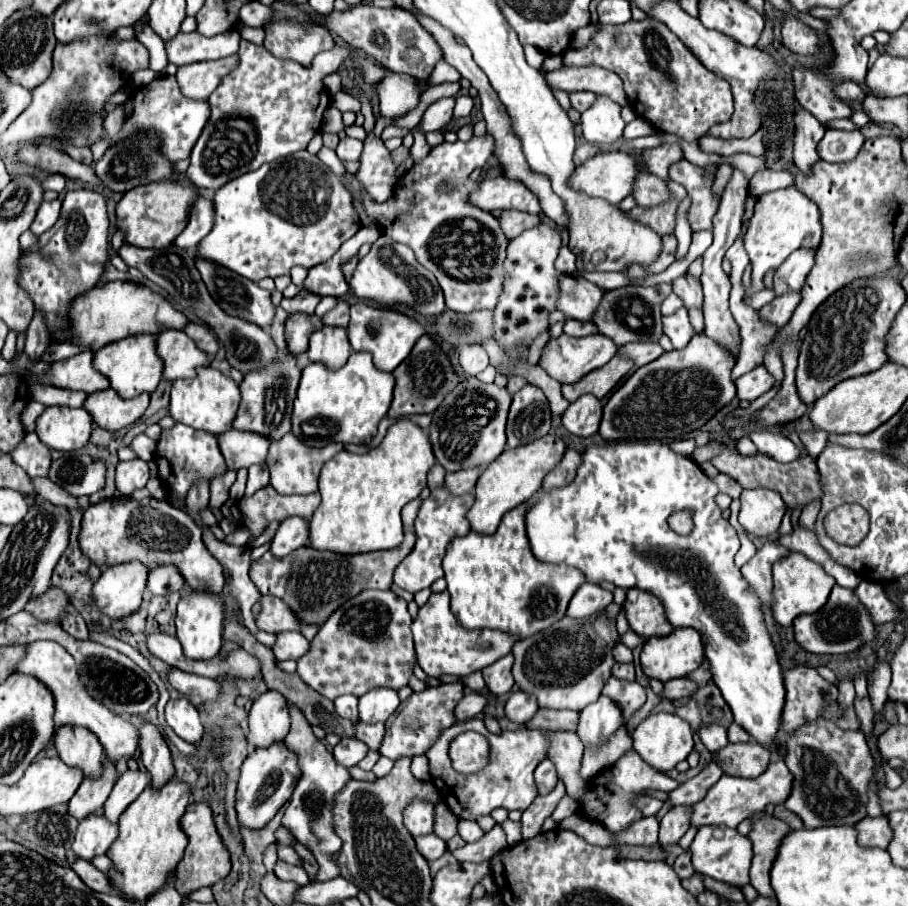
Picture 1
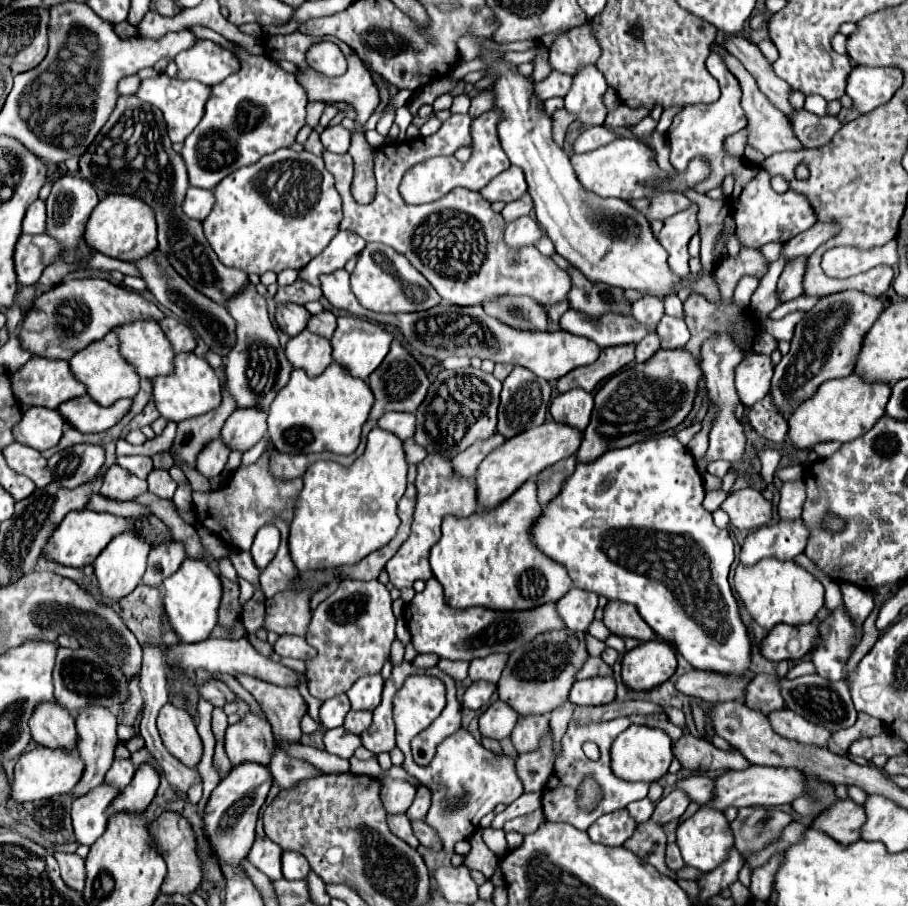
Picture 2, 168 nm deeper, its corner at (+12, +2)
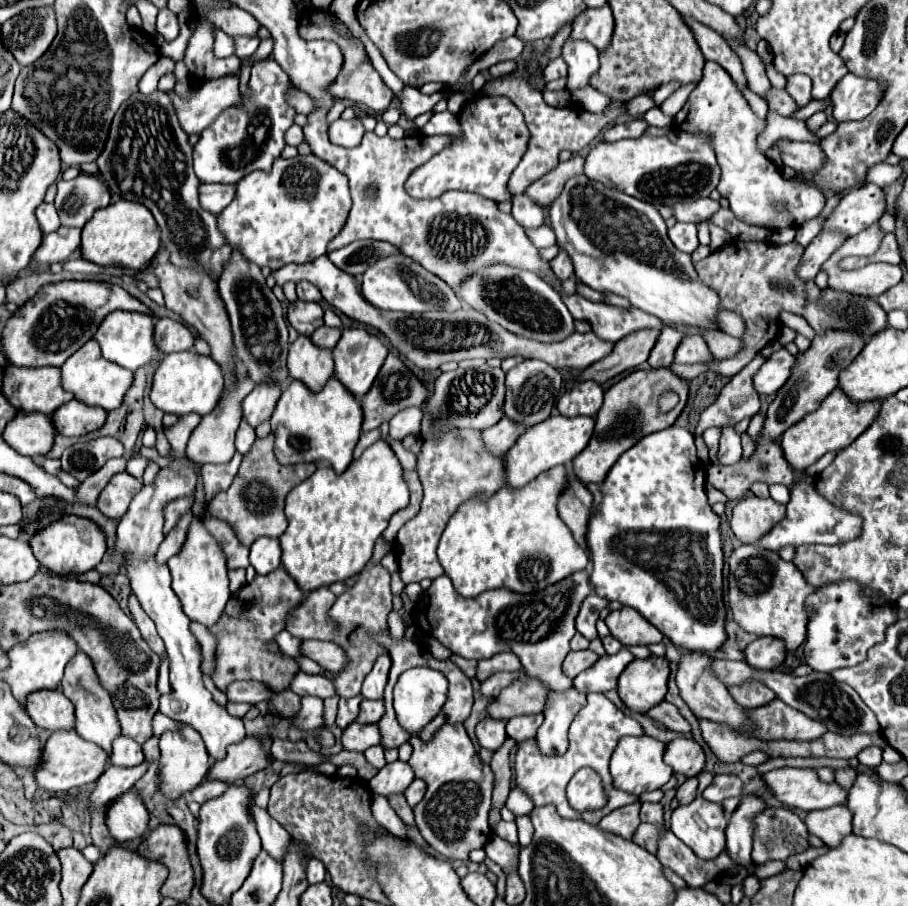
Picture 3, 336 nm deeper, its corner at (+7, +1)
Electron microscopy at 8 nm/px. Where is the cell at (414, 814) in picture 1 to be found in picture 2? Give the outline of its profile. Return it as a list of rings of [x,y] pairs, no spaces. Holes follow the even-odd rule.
[[[381,777],[383,789],[381,789],[381,799],[385,805],[385,811],[389,815],[401,815],[407,813],[411,807],[411,801],[415,799],[415,787],[407,781],[395,781],[389,777]]]

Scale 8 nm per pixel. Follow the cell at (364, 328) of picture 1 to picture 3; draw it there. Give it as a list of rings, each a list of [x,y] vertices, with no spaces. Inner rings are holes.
[[[344,328],[342,338],[332,348],[332,356],[334,356],[334,376],[336,376],[336,380],[340,380],[350,394],[354,394],[356,398],[362,398],[370,390],[380,366],[384,364],[384,358],[388,356],[388,350],[384,348],[384,344],[376,336],[370,336],[366,330]]]

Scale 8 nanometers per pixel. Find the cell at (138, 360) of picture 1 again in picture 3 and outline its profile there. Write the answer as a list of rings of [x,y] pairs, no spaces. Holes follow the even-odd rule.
[[[90,340],[64,362],[64,366],[60,368],[60,384],[64,390],[72,392],[78,402],[84,402],[88,406],[100,406],[110,412],[122,404],[122,398],[132,384],[132,372],[114,362],[104,360],[100,346]]]

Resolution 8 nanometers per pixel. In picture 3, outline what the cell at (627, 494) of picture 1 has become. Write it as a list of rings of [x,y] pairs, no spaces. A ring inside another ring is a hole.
[[[668,426],[660,432],[644,436],[626,450],[608,472],[602,486],[590,484],[592,494],[598,492],[598,508],[588,522],[586,542],[592,554],[590,582],[598,596],[618,600],[638,610],[654,624],[674,646],[714,654],[726,640],[724,632],[724,600],[722,600],[722,536],[720,518],[706,500],[704,464],[696,458],[694,434],[684,426]]]

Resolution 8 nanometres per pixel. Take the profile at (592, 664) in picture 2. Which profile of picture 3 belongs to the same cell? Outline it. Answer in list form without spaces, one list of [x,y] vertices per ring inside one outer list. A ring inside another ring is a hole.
[[[582,650],[582,652],[568,652],[568,658],[564,660],[564,674],[568,678],[576,678],[582,670],[590,668],[594,662],[598,660],[598,654],[594,654],[592,650]]]

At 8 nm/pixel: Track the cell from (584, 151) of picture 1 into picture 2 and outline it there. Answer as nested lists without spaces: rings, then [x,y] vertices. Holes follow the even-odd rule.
[[[603,125],[601,127],[589,127],[577,137],[573,151],[575,153],[587,153],[587,151],[593,151],[593,149],[599,149],[599,147],[611,143],[613,139],[617,139],[617,135],[611,129],[607,129]]]

